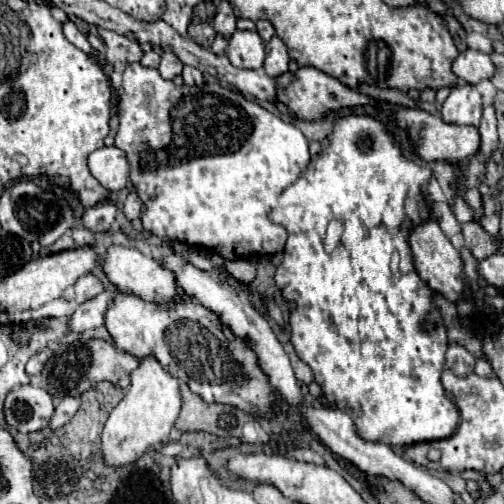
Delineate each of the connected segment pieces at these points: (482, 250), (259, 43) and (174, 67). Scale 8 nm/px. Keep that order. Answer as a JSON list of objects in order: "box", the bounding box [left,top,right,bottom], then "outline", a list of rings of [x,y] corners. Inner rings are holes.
[{"box":[462,222,498,260],"outline":[[[478,222],[462,224],[462,234],[464,234],[464,246],[472,252],[472,256],[476,256],[476,260],[484,260],[498,252],[494,238]]]},{"box":[226,30,264,68],"outline":[[[236,30],[226,48],[226,56],[236,68],[262,68],[264,64],[264,40],[256,30]]]},{"box":[158,52,182,80],"outline":[[[162,52],[162,62],[158,70],[160,76],[164,76],[164,80],[174,80],[182,72],[182,62],[172,52]]]}]

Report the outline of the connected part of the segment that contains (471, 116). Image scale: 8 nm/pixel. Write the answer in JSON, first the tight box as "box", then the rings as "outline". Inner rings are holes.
{"box":[440,84,482,126],"outline":[[[460,84],[452,88],[450,96],[442,104],[440,116],[448,124],[480,126],[482,118],[482,96],[472,84]]]}

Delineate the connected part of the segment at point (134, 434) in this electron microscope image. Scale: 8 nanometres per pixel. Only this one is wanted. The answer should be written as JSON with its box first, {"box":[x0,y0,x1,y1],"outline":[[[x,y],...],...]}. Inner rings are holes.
{"box":[102,356,180,468],"outline":[[[148,356],[140,362],[140,368],[130,376],[130,388],[126,390],[122,402],[110,412],[104,432],[102,432],[102,454],[104,464],[112,468],[122,468],[134,464],[146,450],[156,444],[164,444],[180,412],[180,390],[178,380],[172,378],[156,358]]]}

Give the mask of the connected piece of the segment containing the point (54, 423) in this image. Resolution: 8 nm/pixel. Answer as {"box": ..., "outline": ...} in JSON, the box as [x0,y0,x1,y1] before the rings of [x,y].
{"box":[50,396,80,430],"outline":[[[66,396],[58,406],[56,406],[56,410],[54,410],[54,414],[52,414],[52,420],[50,420],[50,428],[52,430],[56,430],[56,428],[62,428],[74,414],[76,414],[76,410],[78,410],[78,406],[80,406],[80,398],[72,398],[72,396]]]}

